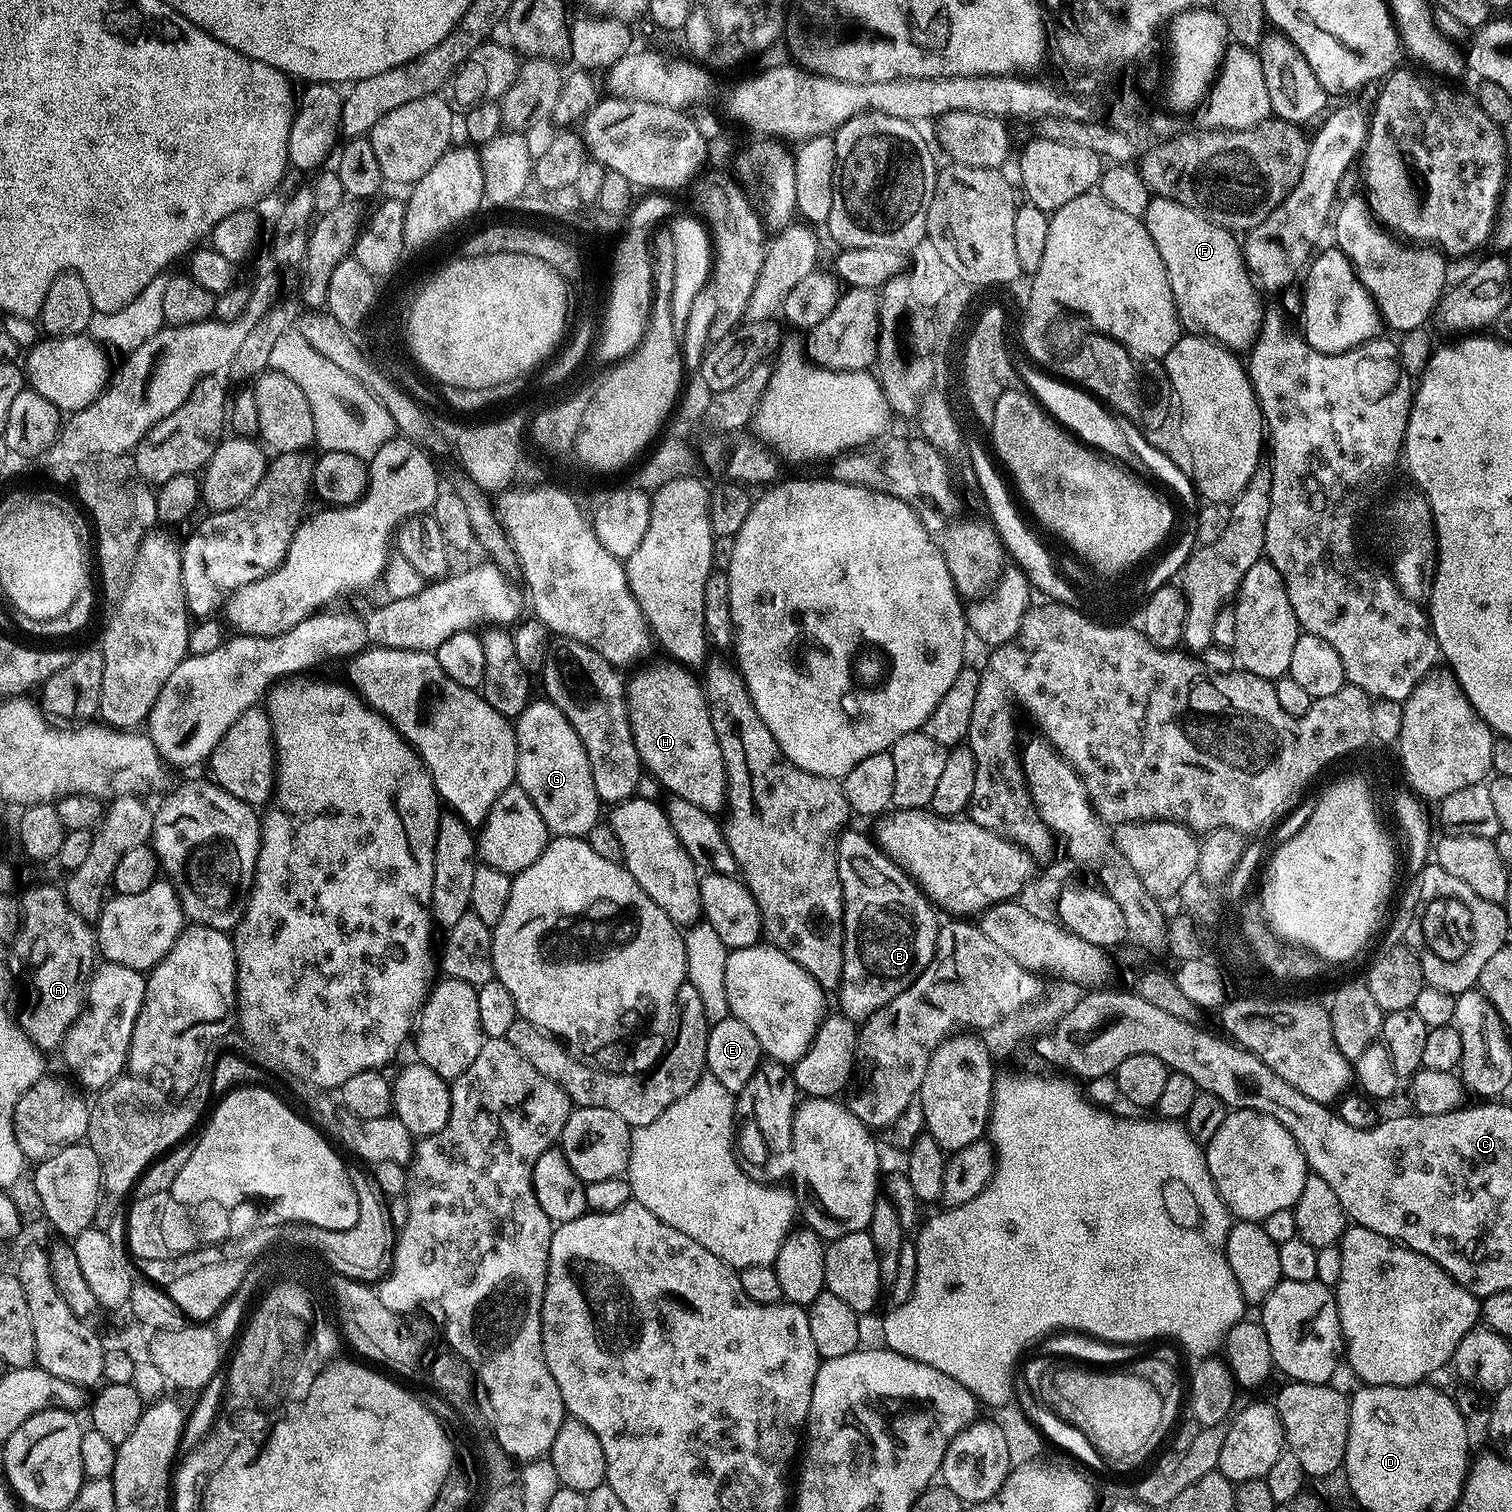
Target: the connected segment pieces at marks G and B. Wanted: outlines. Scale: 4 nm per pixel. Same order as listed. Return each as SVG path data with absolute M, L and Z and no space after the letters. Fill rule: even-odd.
M547 698L533 699L520 716L515 717L516 779L515 783L538 806L542 822L556 836L587 837L588 831L601 819L602 801L594 790L590 762L582 738L570 726L566 714Z
M841 831L836 841L836 865L838 866L838 878L842 882L842 894L844 895L844 973L840 979L838 995L840 995L839 1011L847 1016L853 1022L863 1022L868 1016L877 1012L882 1006L889 1004L902 990L906 990L918 979L926 970L926 966L932 961L932 955L936 952L936 935L940 932L941 921L936 920L936 912L933 901L929 899L919 888L917 881L909 876L898 865L896 865L887 855L878 847L877 841L871 835L863 836L860 832Z

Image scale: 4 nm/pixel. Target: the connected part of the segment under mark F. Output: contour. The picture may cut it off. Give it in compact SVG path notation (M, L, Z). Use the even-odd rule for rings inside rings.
M1161 196L1149 199L1142 219L1146 230L1150 230L1150 238L1154 238L1154 246L1158 246L1158 254L1162 254L1162 262L1170 278L1170 290L1174 294L1176 313L1180 315L1181 329L1188 334L1209 337L1225 348L1247 349L1260 333L1262 303L1261 293L1244 264L1245 255L1237 237L1202 214Z

